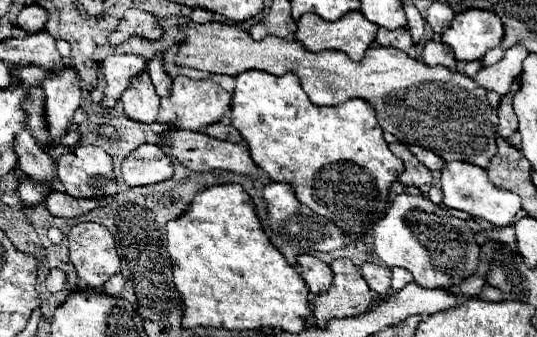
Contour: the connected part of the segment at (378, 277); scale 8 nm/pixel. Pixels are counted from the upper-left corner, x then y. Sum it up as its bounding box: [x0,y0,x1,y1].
[361,263,391,293]

